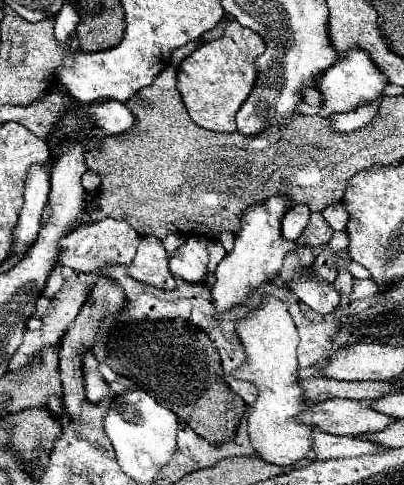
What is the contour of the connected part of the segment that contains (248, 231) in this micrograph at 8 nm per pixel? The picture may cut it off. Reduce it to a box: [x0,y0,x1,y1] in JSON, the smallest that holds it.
[212,195,298,313]

